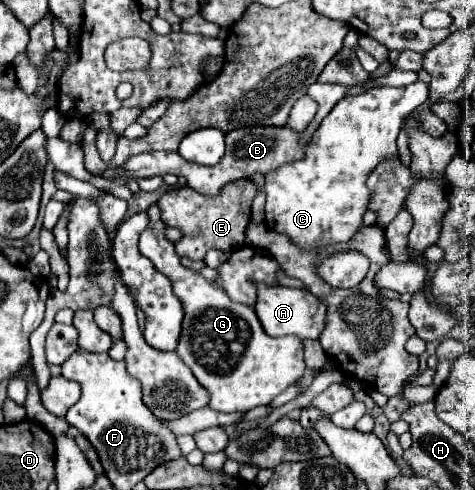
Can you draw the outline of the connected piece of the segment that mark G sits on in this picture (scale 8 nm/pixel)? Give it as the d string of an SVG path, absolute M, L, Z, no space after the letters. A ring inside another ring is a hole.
M150 205L146 209L148 213L148 227L142 231L140 235L140 253L146 255L154 267L158 271L162 271L170 281L172 287L176 291L176 297L180 297L180 301L184 303L186 315L184 315L184 323L182 323L182 335L180 335L180 343L176 353L180 355L180 359L194 371L194 377L200 381L200 385L210 393L210 407L216 411L224 411L224 413L234 413L234 411L248 411L254 409L258 405L268 405L276 395L280 395L284 389L288 389L290 385L298 383L304 375L306 363L304 363L304 345L300 339L296 337L268 337L254 313L254 309L244 307L240 303L232 303L228 299L228 295L224 295L224 291L220 291L220 287L212 285L208 279L200 277L196 271L186 269L180 265L180 257L174 251L174 243L166 239L166 223L162 219L162 213L156 205Z

